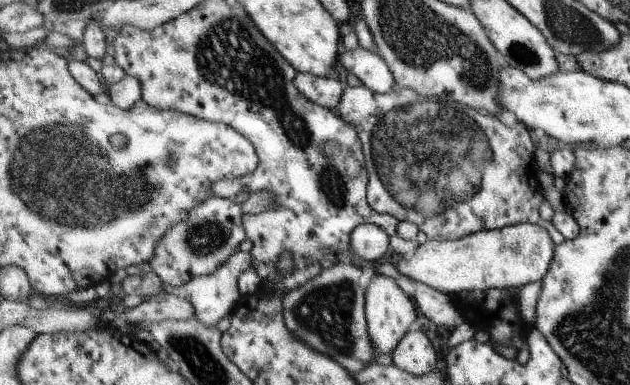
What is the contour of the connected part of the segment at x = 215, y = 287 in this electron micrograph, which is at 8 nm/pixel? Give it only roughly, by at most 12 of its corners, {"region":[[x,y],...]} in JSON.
{"region":[[239,249],[214,273],[164,290],[196,307],[195,318],[217,326],[241,298],[238,277],[252,269]]}

